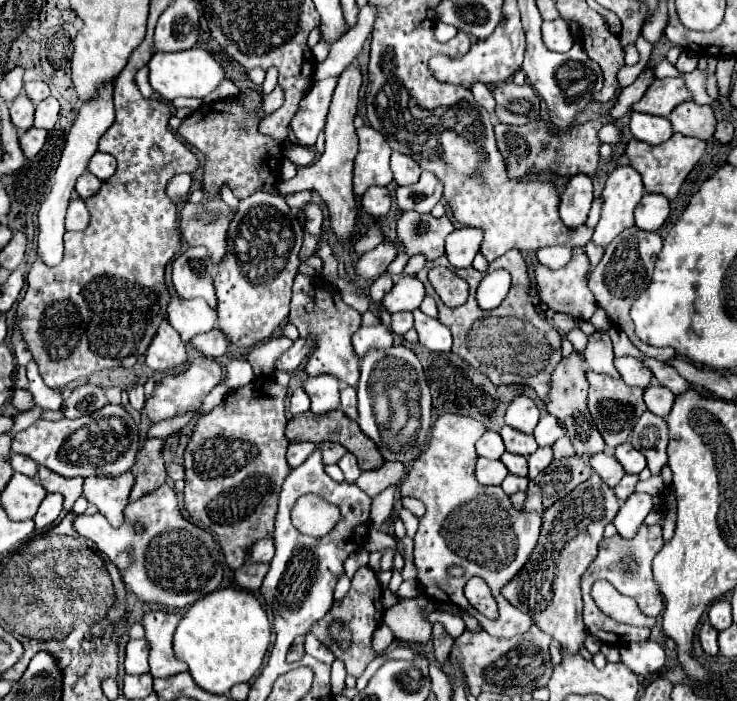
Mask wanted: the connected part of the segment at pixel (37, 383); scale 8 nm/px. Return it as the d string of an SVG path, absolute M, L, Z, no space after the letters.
M29 362L29 366L27 366L27 378L29 378L27 390L33 394L37 406L41 406L43 410L59 410L61 408L61 402L63 402L61 392L45 386L45 382L39 378L35 362Z

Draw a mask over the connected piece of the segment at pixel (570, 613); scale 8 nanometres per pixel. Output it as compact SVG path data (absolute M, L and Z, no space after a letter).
M591 474L589 480L585 480L573 492L569 492L565 498L561 498L559 502L555 502L551 508L545 510L541 538L539 538L539 544L537 544L533 556L529 558L525 568L501 590L501 594L511 604L515 604L519 610L529 612L533 616L535 624L543 632L551 634L561 644L561 650L567 654L577 654L587 638L587 630L585 630L585 624L581 618L583 600L581 600L579 576L587 570L591 560L597 556L597 546L603 540L603 530L617 516L617 512L619 512L619 500L617 500L613 488L609 488L597 474Z

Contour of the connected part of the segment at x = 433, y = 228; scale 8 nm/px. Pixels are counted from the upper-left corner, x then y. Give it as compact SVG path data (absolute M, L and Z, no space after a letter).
M403 212L397 220L397 236L405 246L407 256L423 254L427 260L435 260L445 252L445 238L455 230L447 216L435 218L433 214Z

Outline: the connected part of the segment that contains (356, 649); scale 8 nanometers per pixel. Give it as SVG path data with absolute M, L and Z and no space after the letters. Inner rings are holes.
M365 566L365 568L359 568L357 574L355 574L355 578L351 580L351 590L349 590L349 594L345 596L343 604L333 606L333 608L327 612L325 618L321 618L319 622L315 622L313 628L311 628L311 634L317 636L319 640L327 642L327 644L333 648L335 656L345 662L347 674L359 678L359 676L365 672L367 664L379 656L379 654L371 648L373 632L375 632L377 626L381 624L379 612L381 612L381 586L379 586L379 582L377 582L375 572L373 572L369 566ZM333 622L343 622L345 628L347 628L349 634L351 634L351 644L349 644L349 648L343 650L343 652L339 652L335 640L329 636L329 624L333 624Z

